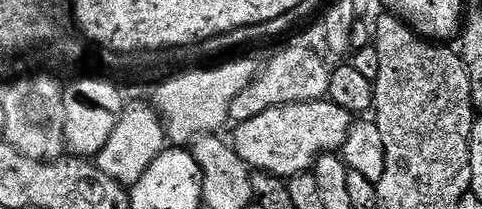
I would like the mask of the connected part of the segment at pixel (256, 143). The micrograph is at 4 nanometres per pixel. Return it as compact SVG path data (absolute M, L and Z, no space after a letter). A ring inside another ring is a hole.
M328 98L316 99L310 103L279 105L275 109L267 109L267 113L259 113L259 117L251 117L251 121L236 124L237 132L234 133L233 139L231 138L231 145L236 149L237 156L254 172L265 172L280 177L304 175L319 156L342 150L354 122L354 116L339 105L329 102Z

